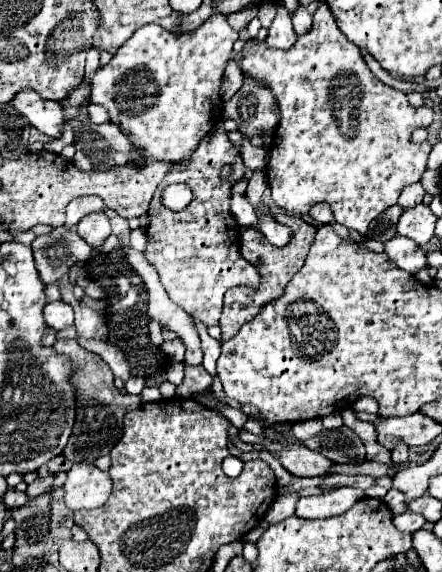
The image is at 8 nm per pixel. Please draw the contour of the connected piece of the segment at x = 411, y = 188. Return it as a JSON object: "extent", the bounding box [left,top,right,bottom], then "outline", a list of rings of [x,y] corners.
{"extent":[398,183,426,209],"outline":[[[414,183],[414,185],[408,185],[408,187],[402,191],[398,203],[400,203],[404,209],[406,209],[406,207],[414,207],[414,205],[422,203],[422,197],[424,197],[424,195],[426,195],[426,191],[424,191],[422,183]]]}

